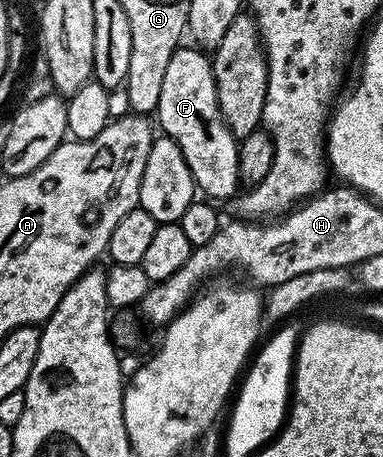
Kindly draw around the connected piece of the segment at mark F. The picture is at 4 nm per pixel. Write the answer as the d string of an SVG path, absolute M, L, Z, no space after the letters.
M198 47L190 48L176 49L173 59L169 59L169 68L161 82L161 103L157 110L159 125L163 128L160 130L175 140L177 147L181 147L181 155L185 155L185 163L189 163L189 171L200 194L211 199L231 199L241 189L239 141L231 134L221 115L211 57Z

